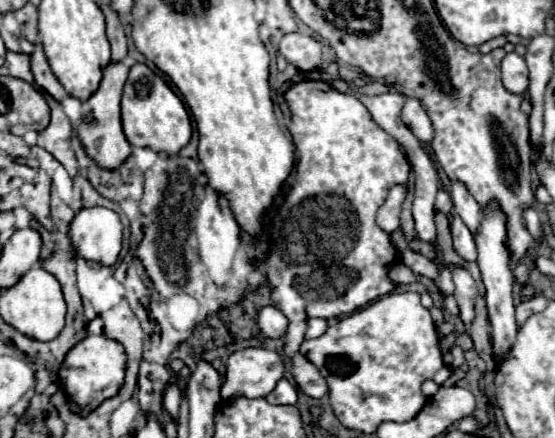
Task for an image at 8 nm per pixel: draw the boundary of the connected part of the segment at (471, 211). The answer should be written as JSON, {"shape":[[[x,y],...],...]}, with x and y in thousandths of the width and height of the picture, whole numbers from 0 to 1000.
{"shape":[[[816,413],[813,454],[816,454],[820,486],[838,505],[838,514],[849,523],[849,532],[856,532],[863,518],[863,500],[867,500],[867,473],[852,454],[852,445],[845,441],[845,432],[834,413]]]}

